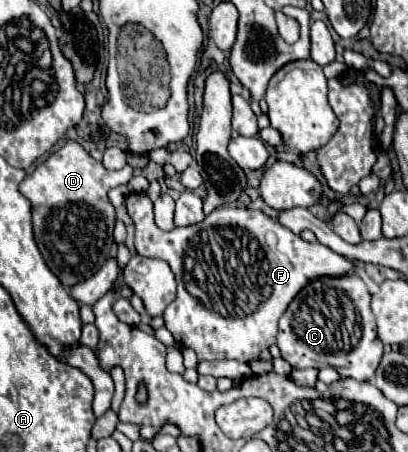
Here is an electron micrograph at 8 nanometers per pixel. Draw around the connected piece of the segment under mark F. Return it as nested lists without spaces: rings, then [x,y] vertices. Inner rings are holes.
[[[131,193],[125,201],[127,205],[127,213],[135,225],[135,249],[139,255],[143,257],[155,257],[155,259],[163,259],[169,263],[171,271],[175,273],[175,279],[177,279],[177,299],[167,307],[167,313],[163,315],[165,317],[165,327],[173,333],[175,341],[185,345],[185,347],[191,347],[195,353],[197,353],[197,359],[199,361],[213,361],[213,359],[237,359],[237,361],[243,361],[243,363],[251,363],[251,361],[259,361],[261,359],[261,351],[267,349],[269,345],[275,343],[275,337],[277,337],[277,321],[279,317],[285,313],[285,309],[289,307],[289,303],[293,301],[293,297],[297,297],[297,293],[301,289],[305,289],[305,285],[309,285],[309,281],[317,279],[317,277],[343,277],[343,275],[351,275],[355,273],[355,265],[353,261],[349,261],[347,257],[343,255],[337,255],[335,251],[331,251],[329,247],[321,245],[321,243],[309,243],[309,241],[303,241],[299,235],[295,235],[291,229],[285,229],[277,219],[271,219],[267,215],[263,215],[261,211],[255,211],[255,209],[239,209],[239,207],[221,207],[221,209],[215,209],[213,213],[207,215],[207,219],[203,219],[201,223],[197,225],[189,225],[189,227],[175,227],[173,231],[165,233],[161,231],[155,221],[153,221],[153,201],[145,195],[145,193]]]

